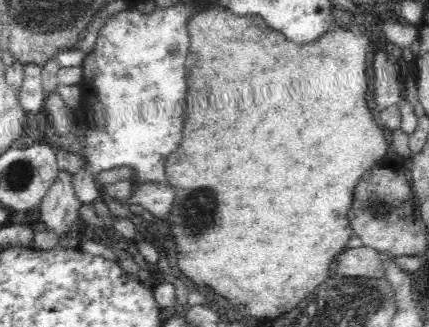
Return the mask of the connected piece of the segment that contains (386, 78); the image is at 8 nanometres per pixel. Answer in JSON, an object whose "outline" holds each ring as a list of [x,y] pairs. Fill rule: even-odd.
{"outline":[[[383,50],[375,54],[373,70],[375,71],[374,95],[377,110],[385,110],[389,106],[398,104],[403,98],[403,85],[397,77],[398,71]]]}

